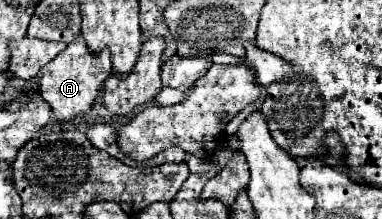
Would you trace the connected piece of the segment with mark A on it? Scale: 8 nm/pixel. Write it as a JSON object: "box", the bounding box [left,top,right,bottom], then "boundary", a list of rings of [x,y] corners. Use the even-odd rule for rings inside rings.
{"box":[38,37,112,123],"boundary":[[[78,37],[72,43],[68,43],[68,47],[56,59],[52,59],[48,65],[44,65],[40,69],[40,75],[38,75],[40,97],[50,105],[54,119],[58,123],[66,123],[74,117],[88,115],[98,97],[98,91],[102,89],[102,83],[110,75],[110,71],[112,71],[112,63],[110,63],[108,51],[92,55],[92,53],[88,53],[84,39]]]}

